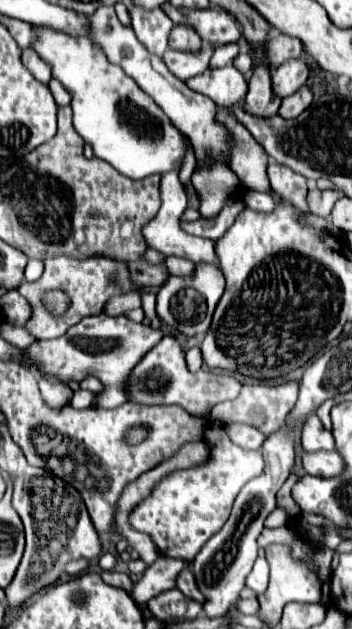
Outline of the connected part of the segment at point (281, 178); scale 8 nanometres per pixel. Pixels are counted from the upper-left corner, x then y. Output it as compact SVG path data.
M278 163L268 164L267 175L274 193L290 201L302 213L310 213L308 199L306 199L308 179L304 179L300 173L294 173L289 167Z

